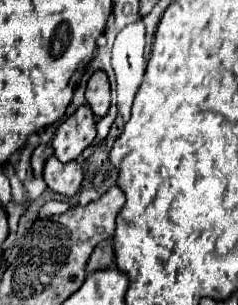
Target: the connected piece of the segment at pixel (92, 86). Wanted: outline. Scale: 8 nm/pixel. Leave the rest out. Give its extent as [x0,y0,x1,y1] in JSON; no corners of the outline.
[85,69,111,117]

